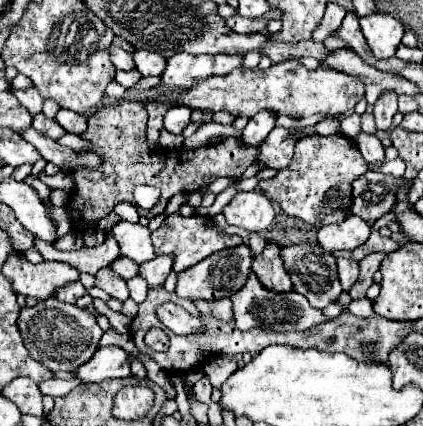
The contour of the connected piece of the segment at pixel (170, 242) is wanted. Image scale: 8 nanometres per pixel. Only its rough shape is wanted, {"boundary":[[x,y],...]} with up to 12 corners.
{"boundary":[[165,217],[151,233],[155,255],[181,273],[241,245],[211,217]]}

